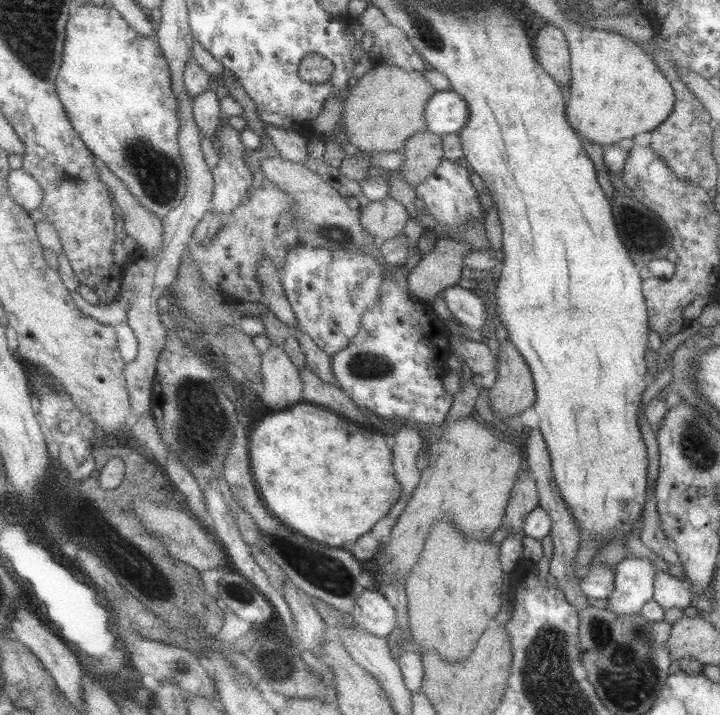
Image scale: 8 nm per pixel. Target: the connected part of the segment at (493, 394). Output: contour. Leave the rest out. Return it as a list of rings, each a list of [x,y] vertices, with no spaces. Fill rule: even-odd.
[[[509,340],[500,347],[497,365],[499,370],[497,379],[494,386],[488,390],[491,410],[500,418],[520,416],[526,408],[530,408],[535,403],[536,390],[531,370],[524,358],[516,350],[516,347]]]

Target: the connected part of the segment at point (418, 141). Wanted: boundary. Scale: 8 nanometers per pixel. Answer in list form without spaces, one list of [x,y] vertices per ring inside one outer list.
[[[431,131],[417,133],[408,140],[404,152],[406,152],[406,164],[399,172],[417,191],[426,179],[434,175],[445,159],[442,135]]]

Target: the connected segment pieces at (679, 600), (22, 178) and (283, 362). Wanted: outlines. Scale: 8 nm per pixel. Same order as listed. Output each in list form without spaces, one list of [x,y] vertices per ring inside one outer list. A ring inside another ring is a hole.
[[[660,569],[655,572],[653,600],[664,611],[686,609],[692,604],[692,593],[686,582]]]
[[[24,168],[12,170],[9,178],[12,196],[30,212],[41,208],[46,191],[43,185]]]
[[[272,345],[263,356],[265,390],[263,403],[274,411],[293,407],[305,402],[305,382],[300,365],[296,364],[282,346]]]

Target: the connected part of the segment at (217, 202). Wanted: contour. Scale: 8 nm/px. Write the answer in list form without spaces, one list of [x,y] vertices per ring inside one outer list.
[[[225,123],[217,137],[221,160],[213,168],[217,181],[213,211],[231,214],[246,202],[246,194],[256,178],[244,160],[249,149],[243,143],[242,133]]]

